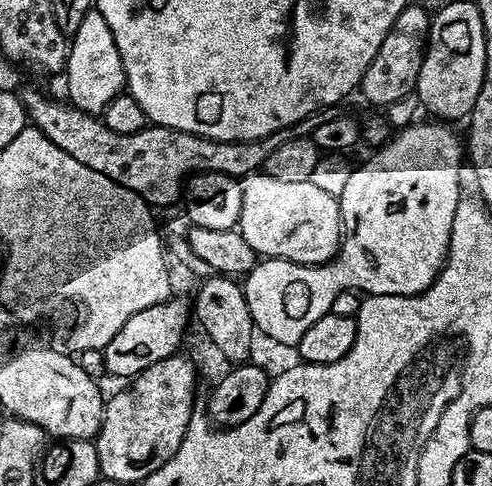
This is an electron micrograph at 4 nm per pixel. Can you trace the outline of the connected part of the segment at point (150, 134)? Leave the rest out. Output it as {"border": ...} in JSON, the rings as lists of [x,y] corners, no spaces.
{"border":[[[28,88],[25,92],[21,91],[19,97],[24,104],[31,127],[46,134],[46,138],[50,138],[50,142],[54,142],[54,146],[58,146],[58,150],[66,150],[66,154],[70,154],[70,158],[78,158],[78,162],[82,162],[82,166],[90,166],[90,170],[98,170],[98,174],[106,174],[106,178],[126,186],[126,190],[134,190],[134,194],[138,194],[156,210],[168,208],[175,200],[179,201],[184,186],[188,183],[188,177],[197,176],[200,172],[226,174],[237,178],[247,178],[259,173],[264,167],[264,160],[270,158],[270,154],[274,154],[274,150],[278,150],[278,146],[282,146],[282,142],[290,142],[295,137],[309,137],[318,126],[322,126],[323,122],[330,122],[338,115],[335,107],[321,108],[320,111],[300,119],[298,123],[284,127],[277,132],[271,132],[269,136],[263,136],[260,140],[222,142],[214,138],[159,126],[146,126],[138,134],[114,134],[114,130],[110,130],[110,126],[106,126],[99,115],[78,110],[72,103],[65,102],[63,99],[60,101],[55,100],[52,96],[43,96],[36,88]]]}

